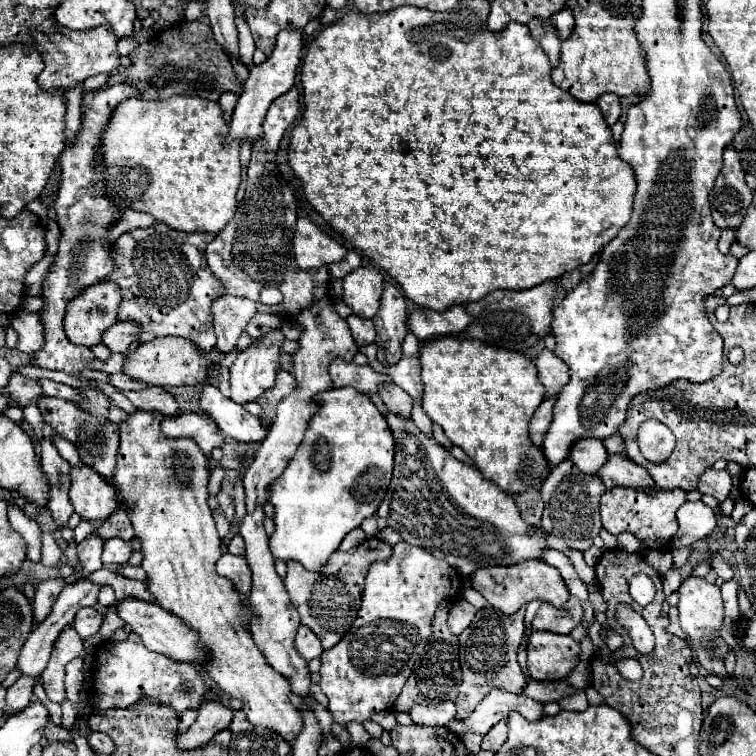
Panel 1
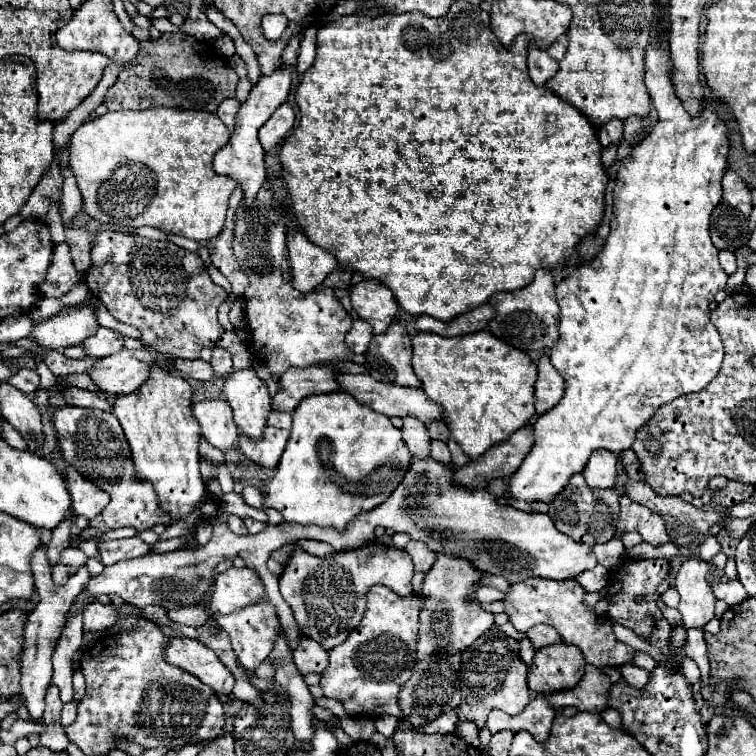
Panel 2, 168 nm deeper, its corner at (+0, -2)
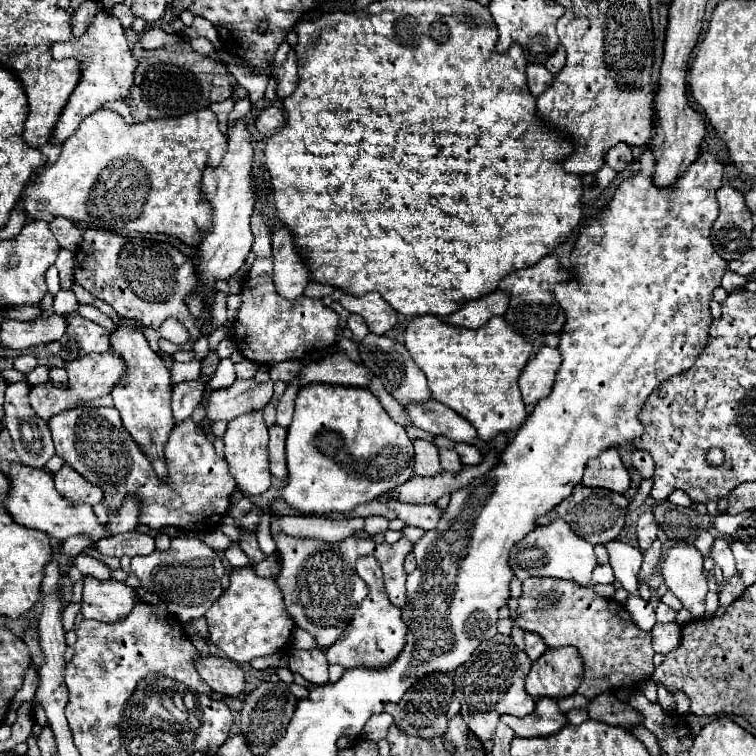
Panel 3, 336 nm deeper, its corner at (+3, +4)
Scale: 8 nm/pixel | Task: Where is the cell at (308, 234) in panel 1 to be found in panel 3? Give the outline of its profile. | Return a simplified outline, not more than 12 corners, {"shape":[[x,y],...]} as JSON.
{"shape":[[273,231],[275,291],[297,299],[309,283],[291,231]]}

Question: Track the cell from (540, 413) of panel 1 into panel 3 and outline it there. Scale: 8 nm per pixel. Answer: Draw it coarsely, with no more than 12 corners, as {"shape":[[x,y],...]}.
{"shape":[[485,453],[481,465],[435,477],[413,475],[387,491],[383,499],[435,503],[485,475],[497,453]]}

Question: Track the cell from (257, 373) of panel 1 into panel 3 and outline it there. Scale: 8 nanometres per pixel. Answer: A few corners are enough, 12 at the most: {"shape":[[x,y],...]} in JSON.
{"shape":[[263,413],[227,423],[225,461],[249,497],[271,487]]}

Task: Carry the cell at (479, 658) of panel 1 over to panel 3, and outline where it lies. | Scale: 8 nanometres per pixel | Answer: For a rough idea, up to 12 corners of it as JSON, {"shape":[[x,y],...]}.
{"shape":[[511,637],[481,645],[451,675],[467,727],[493,739],[525,717],[531,661]]}

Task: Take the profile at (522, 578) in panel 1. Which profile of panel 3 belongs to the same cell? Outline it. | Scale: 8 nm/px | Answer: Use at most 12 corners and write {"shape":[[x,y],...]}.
{"shape":[[553,577],[523,581],[515,623],[579,651],[595,699],[655,671],[623,603]]}

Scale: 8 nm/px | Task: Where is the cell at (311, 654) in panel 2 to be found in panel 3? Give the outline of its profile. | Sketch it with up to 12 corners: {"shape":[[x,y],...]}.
{"shape":[[323,649],[289,653],[289,669],[315,685],[329,683]]}

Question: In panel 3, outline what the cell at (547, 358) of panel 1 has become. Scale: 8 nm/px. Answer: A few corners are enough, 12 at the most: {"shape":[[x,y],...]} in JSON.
{"shape":[[543,345],[519,375],[525,405],[545,399],[561,353]]}

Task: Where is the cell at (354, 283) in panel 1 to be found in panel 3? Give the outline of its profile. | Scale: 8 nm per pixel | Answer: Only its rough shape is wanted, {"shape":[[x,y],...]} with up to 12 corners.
{"shape":[[379,293],[343,295],[339,303],[361,315],[369,331],[385,335],[397,311]]}

